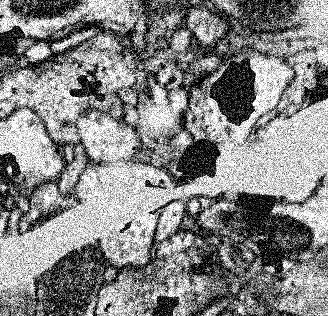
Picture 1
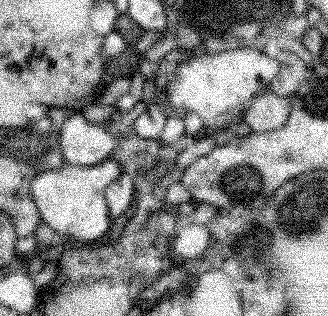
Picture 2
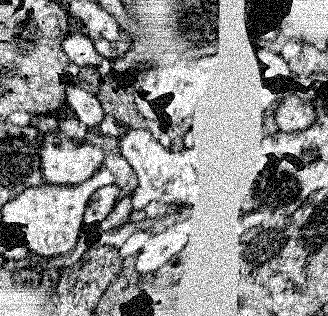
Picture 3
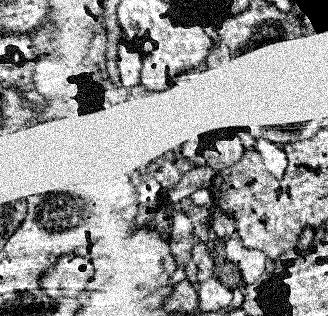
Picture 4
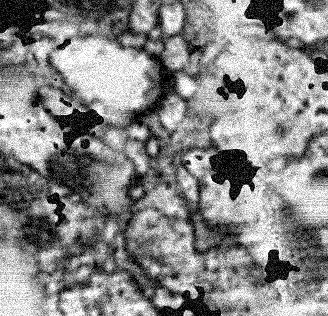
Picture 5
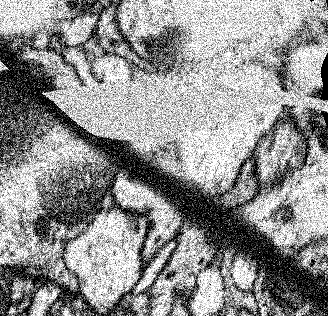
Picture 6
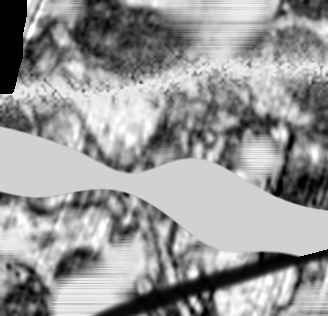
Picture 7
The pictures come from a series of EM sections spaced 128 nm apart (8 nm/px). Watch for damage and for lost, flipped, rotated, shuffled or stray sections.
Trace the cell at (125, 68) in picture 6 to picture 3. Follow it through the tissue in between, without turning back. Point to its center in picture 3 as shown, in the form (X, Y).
(100, 24)

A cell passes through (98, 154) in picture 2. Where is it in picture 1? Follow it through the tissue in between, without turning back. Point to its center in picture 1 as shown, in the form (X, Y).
(106, 138)

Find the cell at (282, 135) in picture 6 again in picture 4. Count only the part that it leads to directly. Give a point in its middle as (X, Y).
(65, 279)

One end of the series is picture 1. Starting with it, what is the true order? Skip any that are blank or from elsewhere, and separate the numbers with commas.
1, 5, 4, 2, 3, 7, 6

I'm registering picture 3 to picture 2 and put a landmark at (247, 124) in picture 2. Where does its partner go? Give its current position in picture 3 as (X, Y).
(269, 124)

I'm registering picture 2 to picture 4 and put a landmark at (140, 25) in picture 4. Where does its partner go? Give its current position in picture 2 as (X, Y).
(92, 208)

